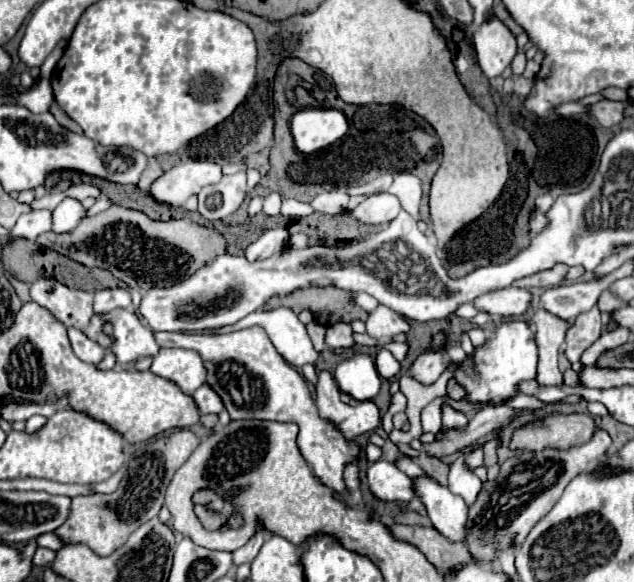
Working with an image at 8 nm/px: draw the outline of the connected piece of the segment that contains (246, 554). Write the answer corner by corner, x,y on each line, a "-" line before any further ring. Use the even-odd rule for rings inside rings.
259,530
243,548
239,548
239,550
233,552
233,564
235,566
251,564
255,560
255,556
259,554
259,550
261,550
261,546
263,546
263,542
265,542
267,536
269,536
267,530

